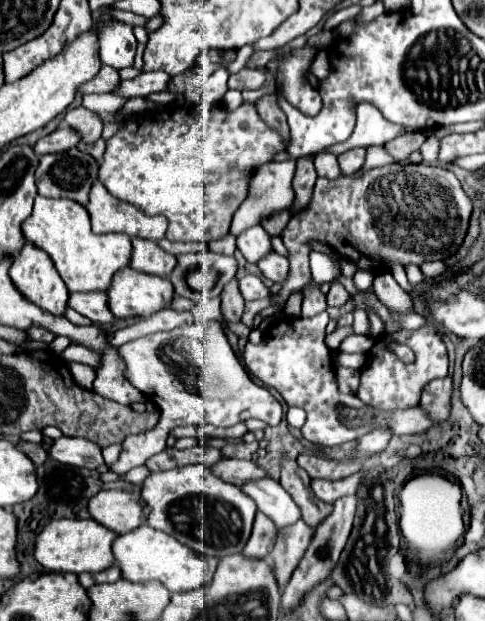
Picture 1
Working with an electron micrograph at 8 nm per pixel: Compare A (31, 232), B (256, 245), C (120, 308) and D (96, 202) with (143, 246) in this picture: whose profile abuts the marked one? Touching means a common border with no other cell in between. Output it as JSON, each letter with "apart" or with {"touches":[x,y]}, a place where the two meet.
{"A":{"touches":[131,252]},"B":"apart","C":{"touches":[147,273]},"D":{"touches":[145,239]}}

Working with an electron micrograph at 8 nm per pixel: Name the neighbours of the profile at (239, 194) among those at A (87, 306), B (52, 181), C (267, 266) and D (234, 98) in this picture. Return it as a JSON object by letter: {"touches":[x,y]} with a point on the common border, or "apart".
{"A":"apart","B":{"touches":[98,170]},"C":"apart","D":{"touches":[235,108]}}

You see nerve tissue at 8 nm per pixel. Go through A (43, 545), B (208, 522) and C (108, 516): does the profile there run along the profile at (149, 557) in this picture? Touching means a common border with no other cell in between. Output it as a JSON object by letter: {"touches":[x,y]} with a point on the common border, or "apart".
{"A":{"touches":[112,551]},"B":{"touches":[181,542]},"C":{"touches":[133,529]}}

